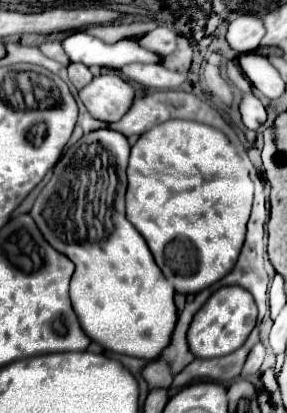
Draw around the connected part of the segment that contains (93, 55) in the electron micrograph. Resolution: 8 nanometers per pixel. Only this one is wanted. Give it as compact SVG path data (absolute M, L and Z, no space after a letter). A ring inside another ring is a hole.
M85 31L71 33L63 39L63 49L73 63L83 63L87 67L111 67L121 69L125 63L155 63L161 61L147 49L139 49L135 39L123 39L115 45L99 45L99 39L87 35Z

